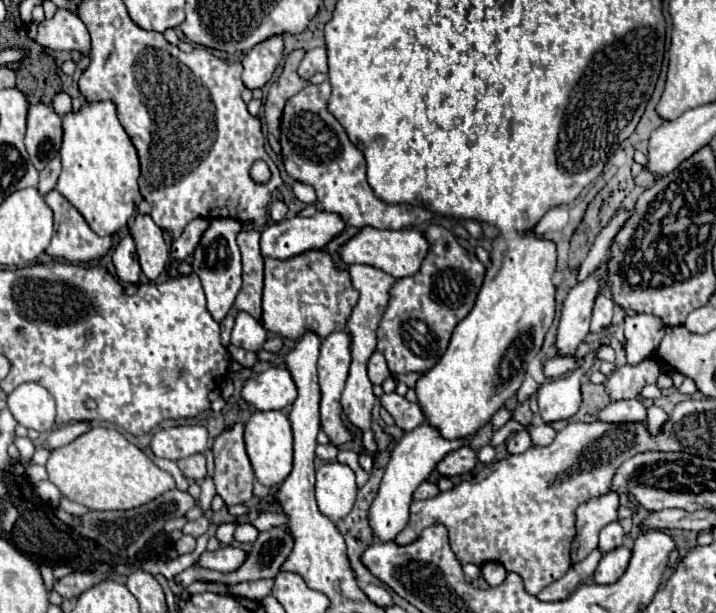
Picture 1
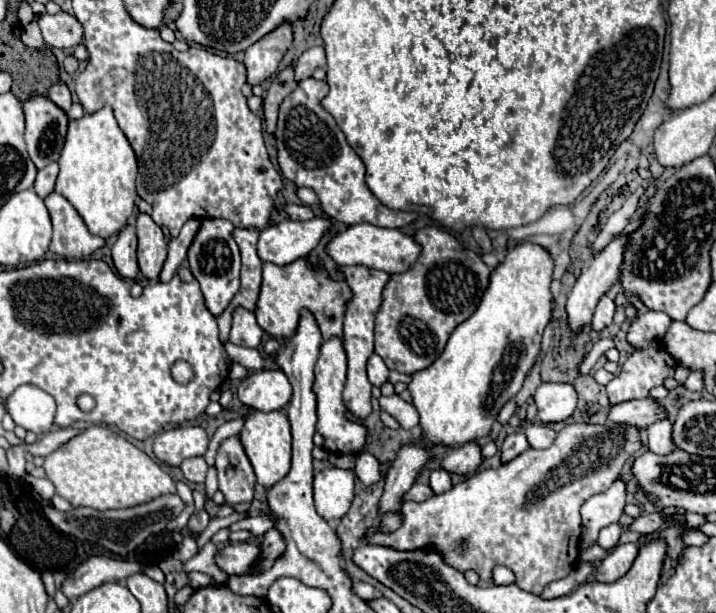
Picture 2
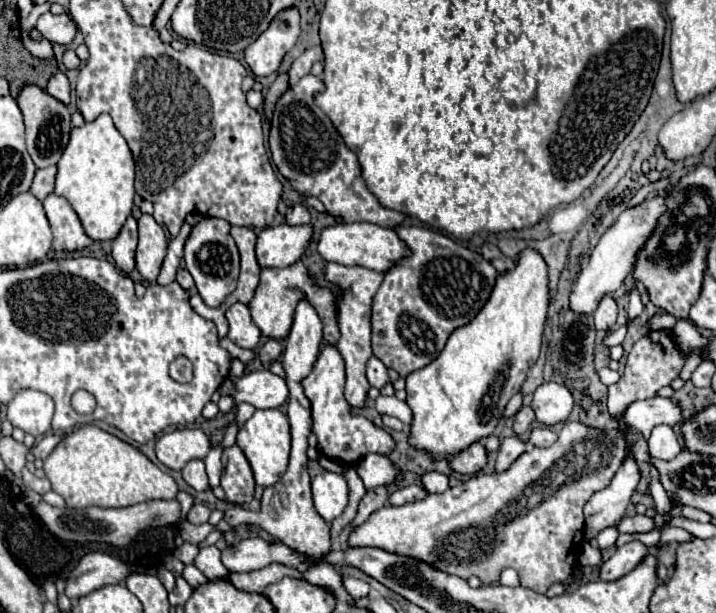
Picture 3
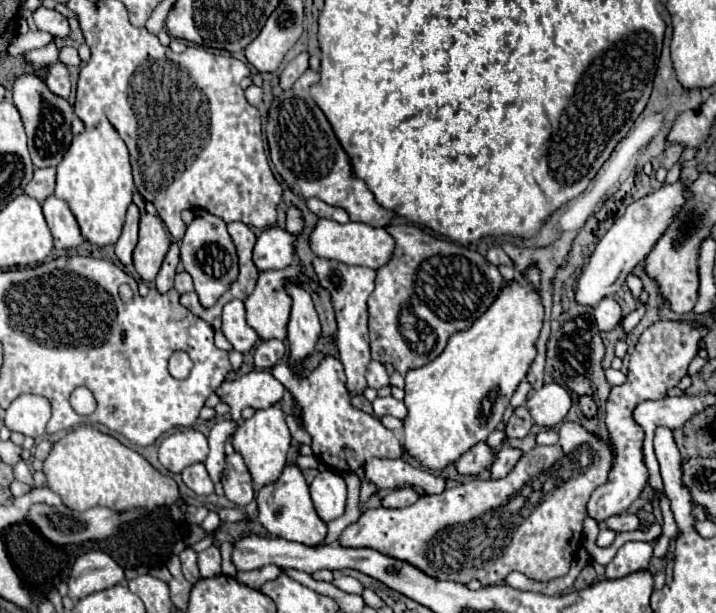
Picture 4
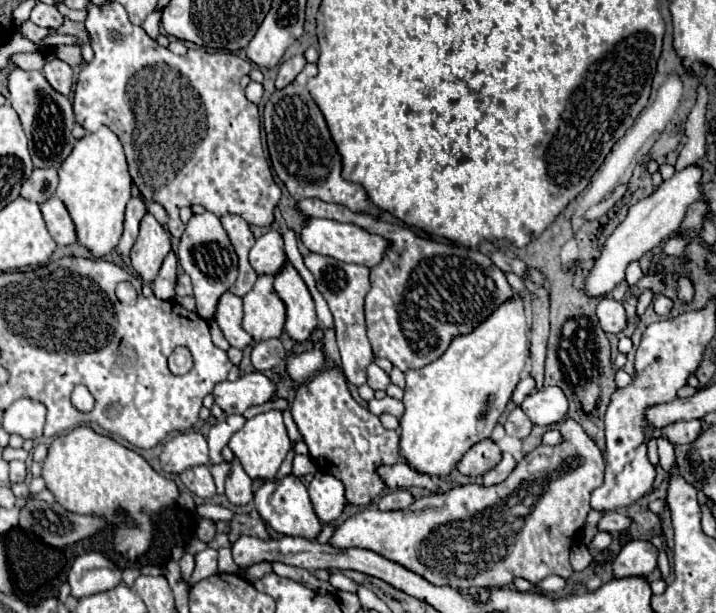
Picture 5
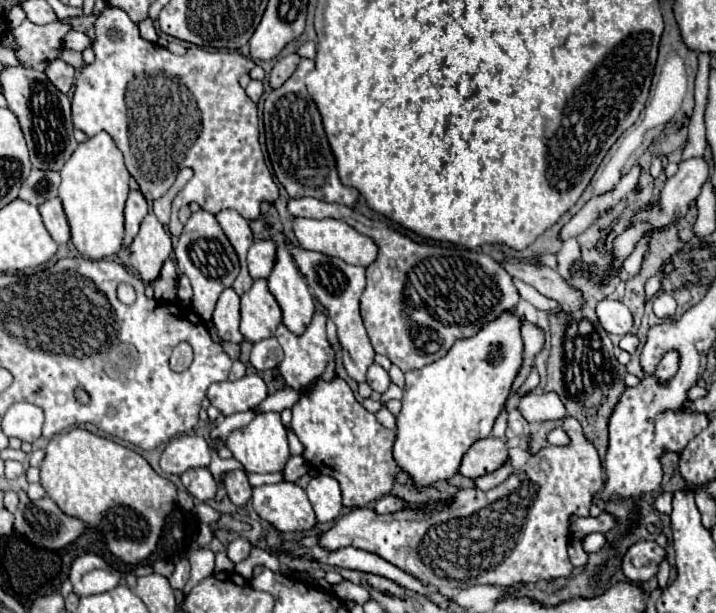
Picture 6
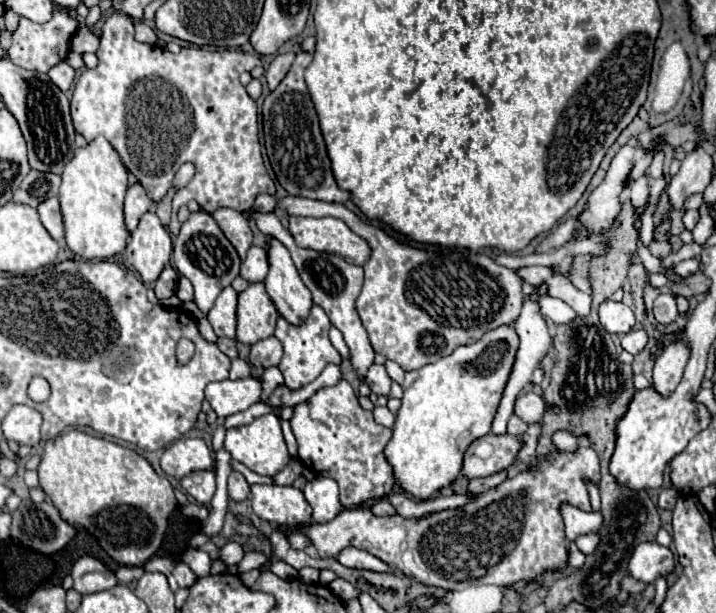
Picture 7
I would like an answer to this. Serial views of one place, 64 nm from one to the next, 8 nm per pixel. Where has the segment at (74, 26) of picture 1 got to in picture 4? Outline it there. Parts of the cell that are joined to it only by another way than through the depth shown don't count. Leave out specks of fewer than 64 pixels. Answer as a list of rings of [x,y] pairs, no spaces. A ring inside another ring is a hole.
[[[40,6],[40,8],[36,8],[32,12],[32,18],[34,18],[34,24],[38,28],[42,28],[44,32],[54,34],[56,38],[66,38],[70,34],[68,20],[62,14],[58,14],[56,10],[50,10],[50,8]]]

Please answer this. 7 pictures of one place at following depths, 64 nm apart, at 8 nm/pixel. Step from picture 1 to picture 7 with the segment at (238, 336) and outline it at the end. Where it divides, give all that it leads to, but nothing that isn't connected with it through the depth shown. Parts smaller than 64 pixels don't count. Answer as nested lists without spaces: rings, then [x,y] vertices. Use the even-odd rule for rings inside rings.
[[[226,286],[220,296],[216,298],[212,310],[208,312],[208,322],[212,324],[216,336],[228,336],[234,338],[236,332],[236,290],[232,286]]]

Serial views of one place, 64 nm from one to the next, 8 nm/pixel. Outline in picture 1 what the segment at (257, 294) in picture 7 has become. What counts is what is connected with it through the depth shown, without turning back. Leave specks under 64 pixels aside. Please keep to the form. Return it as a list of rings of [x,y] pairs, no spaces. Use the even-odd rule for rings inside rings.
[[[310,250],[304,252],[302,256],[294,256],[290,260],[272,260],[266,258],[264,262],[264,294],[262,294],[262,318],[260,324],[278,336],[284,338],[292,338],[296,340],[298,334],[302,334],[302,330],[306,330],[306,326],[310,326],[310,330],[314,330],[320,338],[326,338],[332,332],[342,332],[346,328],[346,318],[350,316],[350,310],[354,308],[354,302],[358,302],[358,292],[354,290],[348,272],[340,272],[334,268],[332,258],[328,252],[324,250]]]

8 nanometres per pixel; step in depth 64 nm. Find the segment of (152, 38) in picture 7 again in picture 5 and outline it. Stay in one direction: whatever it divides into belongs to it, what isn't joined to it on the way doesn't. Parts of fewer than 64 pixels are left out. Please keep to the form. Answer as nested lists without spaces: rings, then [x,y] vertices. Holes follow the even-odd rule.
[[[160,12],[148,14],[148,18],[144,20],[142,28],[144,28],[144,32],[146,32],[150,38],[156,40],[156,36],[158,36],[158,32],[160,32]]]

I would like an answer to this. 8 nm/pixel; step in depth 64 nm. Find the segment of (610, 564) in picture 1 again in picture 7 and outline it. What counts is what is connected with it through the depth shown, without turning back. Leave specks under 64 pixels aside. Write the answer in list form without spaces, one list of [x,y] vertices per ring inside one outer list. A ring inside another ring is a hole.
[[[644,542],[630,558],[630,576],[652,584],[658,578],[672,574],[674,566],[674,554],[670,548],[664,548],[656,542]]]

